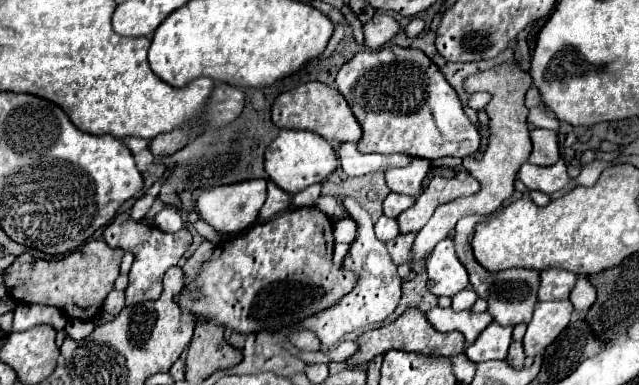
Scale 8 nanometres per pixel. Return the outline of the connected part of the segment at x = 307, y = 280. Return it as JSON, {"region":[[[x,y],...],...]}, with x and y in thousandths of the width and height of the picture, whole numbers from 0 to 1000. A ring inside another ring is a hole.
{"region":[[[493,535],[449,545],[424,577],[402,577],[380,608],[336,639],[330,670],[318,686],[302,732],[302,753],[311,758],[311,774],[302,774],[290,753],[280,764],[280,800],[296,810],[308,836],[330,831],[340,847],[374,868],[399,868],[412,857],[440,862],[459,852],[471,831],[524,795],[559,732],[549,701],[521,686],[521,634],[521,577]]]}

